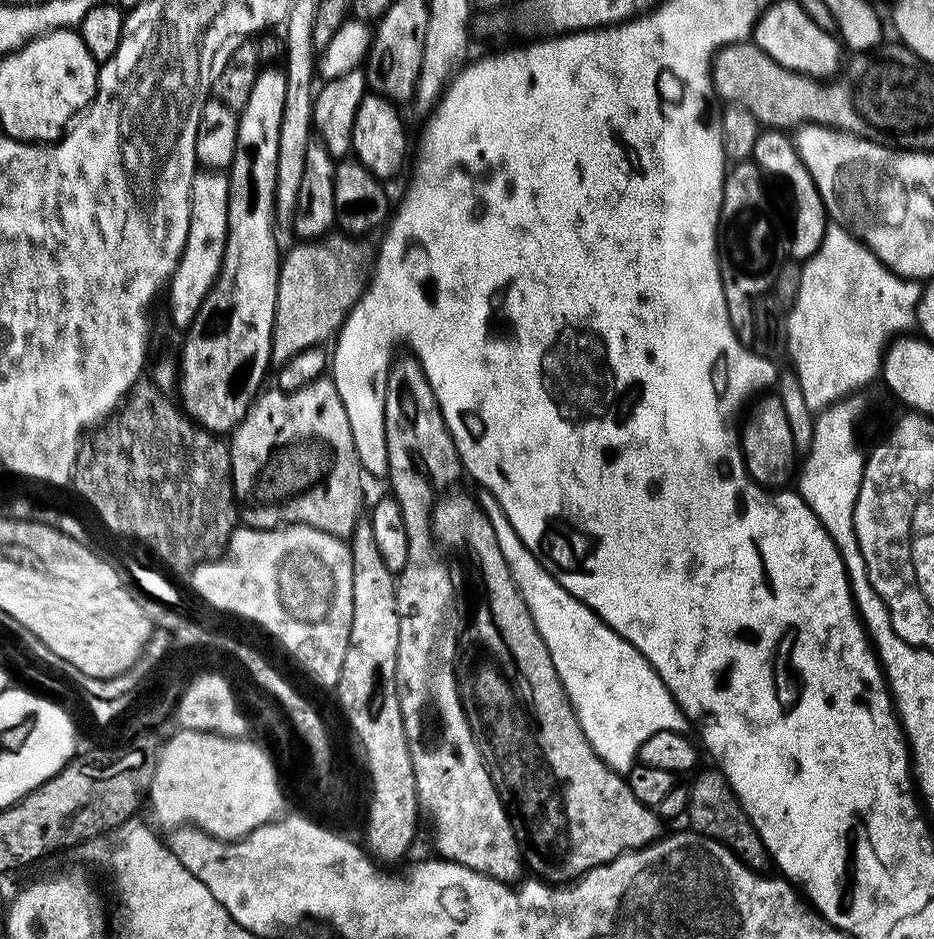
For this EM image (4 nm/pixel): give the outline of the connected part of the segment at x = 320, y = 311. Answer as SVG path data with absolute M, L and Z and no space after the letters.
M325 234L319 238L308 238L296 242L292 249L283 253L278 274L278 294L276 295L276 313L274 314L274 330L272 331L272 354L277 361L283 362L294 358L307 348L323 345L323 340L331 341L345 318L356 305L361 296L368 290L368 282L372 278L374 267L374 248L364 238L347 234Z

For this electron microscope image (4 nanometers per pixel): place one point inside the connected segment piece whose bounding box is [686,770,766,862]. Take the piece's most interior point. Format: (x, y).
(715, 812)

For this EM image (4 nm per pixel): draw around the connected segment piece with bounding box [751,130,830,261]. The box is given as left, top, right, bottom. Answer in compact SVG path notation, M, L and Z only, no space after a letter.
M780 130L761 131L760 137L754 142L751 159L763 173L770 172L788 182L796 210L796 222L792 236L792 252L795 255L793 257L801 261L810 259L822 246L822 238L830 227L830 221L828 212L824 209L822 194L818 194L818 186L814 178L810 178L810 170L806 170L793 137Z

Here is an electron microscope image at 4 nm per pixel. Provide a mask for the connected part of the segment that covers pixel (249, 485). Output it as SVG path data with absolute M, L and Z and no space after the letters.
M321 378L302 386L297 392L265 391L257 395L252 402L244 420L236 425L230 433L228 449L232 455L232 493L236 495L236 506L239 519L245 528L279 528L285 524L309 524L312 528L322 530L331 536L351 537L356 524L362 519L360 512L364 508L364 484L360 481L362 469L358 450L354 450L354 434L350 434L350 418L346 418L346 406L342 406L342 398L338 398L338 390L330 378Z

